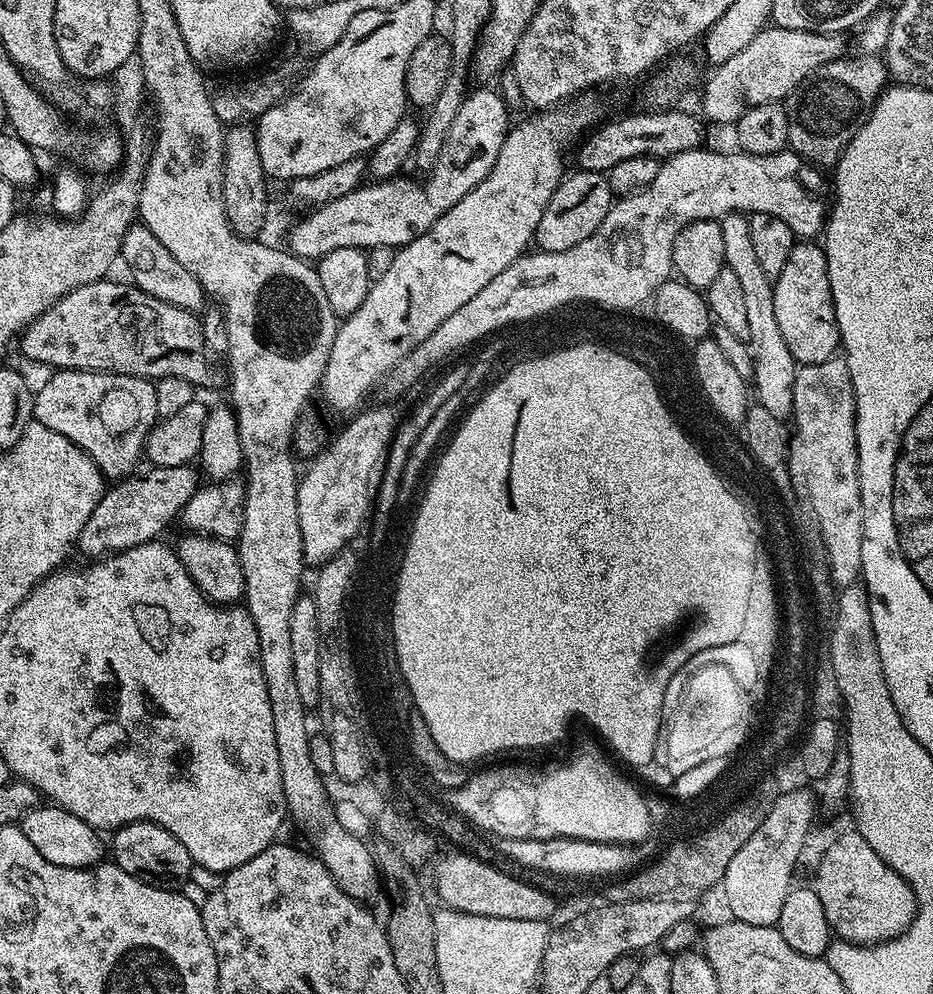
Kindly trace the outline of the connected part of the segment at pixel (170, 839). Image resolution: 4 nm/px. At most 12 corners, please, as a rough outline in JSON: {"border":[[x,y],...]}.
{"border":[[149,820],[115,829],[111,863],[150,886],[191,877],[186,846]]}

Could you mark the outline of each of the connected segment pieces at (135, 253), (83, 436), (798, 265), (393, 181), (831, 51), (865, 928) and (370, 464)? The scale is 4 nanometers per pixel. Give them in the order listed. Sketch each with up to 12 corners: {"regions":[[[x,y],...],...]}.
{"regions":[[[143,222],[119,259],[131,283],[187,312],[205,307],[198,278]],[[56,370],[35,423],[119,482],[156,427],[141,376]],[[797,242],[772,289],[797,365],[837,355],[823,247]],[[469,91],[424,185],[381,179],[321,204],[287,251],[404,247],[494,166],[499,91]],[[763,28],[711,69],[699,111],[732,126],[845,55],[839,32]],[[855,830],[814,887],[839,939],[871,946],[916,916],[914,890]],[[365,407],[298,480],[304,562],[365,527],[398,415]]]}

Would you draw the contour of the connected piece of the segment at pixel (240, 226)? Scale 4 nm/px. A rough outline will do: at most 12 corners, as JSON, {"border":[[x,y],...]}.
{"border":[[256,129],[224,133],[224,201],[233,230],[256,238],[268,184]]}

